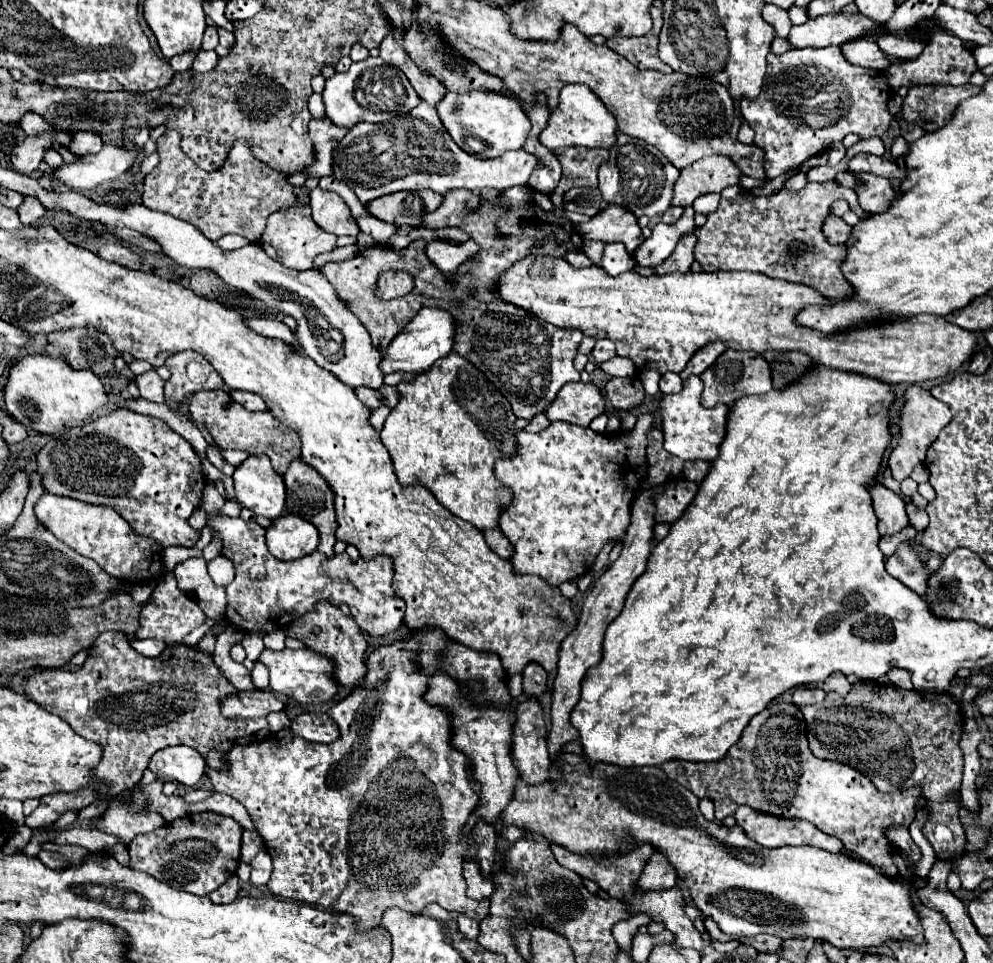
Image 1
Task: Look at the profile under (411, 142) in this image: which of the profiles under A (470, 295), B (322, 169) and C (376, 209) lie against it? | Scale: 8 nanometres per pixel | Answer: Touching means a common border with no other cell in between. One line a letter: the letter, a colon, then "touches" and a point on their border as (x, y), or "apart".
A: touches (461, 188)
B: touches (334, 150)
C: touches (406, 190)

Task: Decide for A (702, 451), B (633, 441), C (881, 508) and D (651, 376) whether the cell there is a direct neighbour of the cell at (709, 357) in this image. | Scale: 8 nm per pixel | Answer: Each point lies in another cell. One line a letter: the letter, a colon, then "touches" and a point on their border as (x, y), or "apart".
A: touches (691, 376)
B: apart
C: apart
D: apart

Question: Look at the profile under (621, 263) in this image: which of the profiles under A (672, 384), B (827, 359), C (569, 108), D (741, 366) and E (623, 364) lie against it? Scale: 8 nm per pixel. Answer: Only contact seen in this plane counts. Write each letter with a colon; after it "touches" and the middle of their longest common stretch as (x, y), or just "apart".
A: apart
B: touches (615, 275)
C: apart
D: apart
E: apart

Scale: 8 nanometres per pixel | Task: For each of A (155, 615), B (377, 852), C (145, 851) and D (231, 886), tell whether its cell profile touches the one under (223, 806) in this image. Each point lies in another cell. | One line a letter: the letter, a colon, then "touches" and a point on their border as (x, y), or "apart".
A: apart
B: touches (240, 803)
C: touches (221, 814)
D: apart

